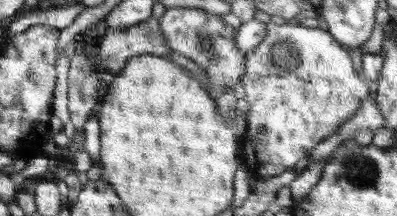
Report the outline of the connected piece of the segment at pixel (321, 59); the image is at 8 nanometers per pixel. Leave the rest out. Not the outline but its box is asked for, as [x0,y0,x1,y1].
[241,23,368,182]

